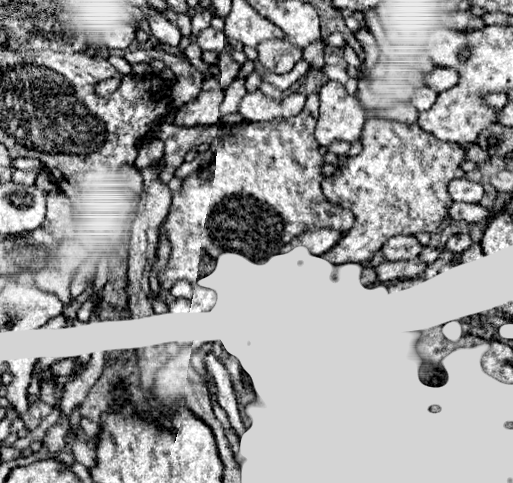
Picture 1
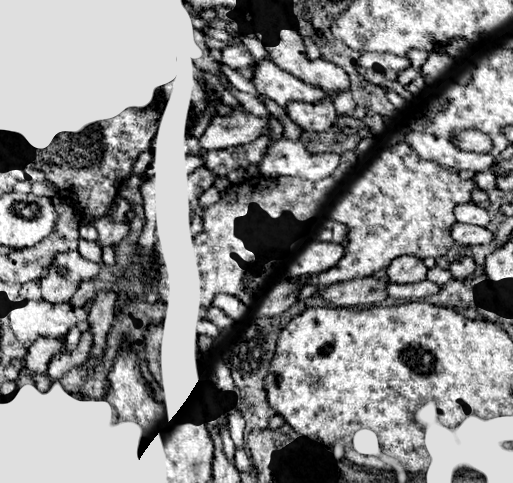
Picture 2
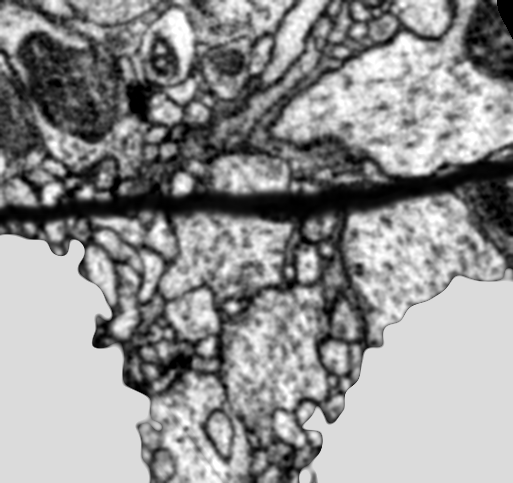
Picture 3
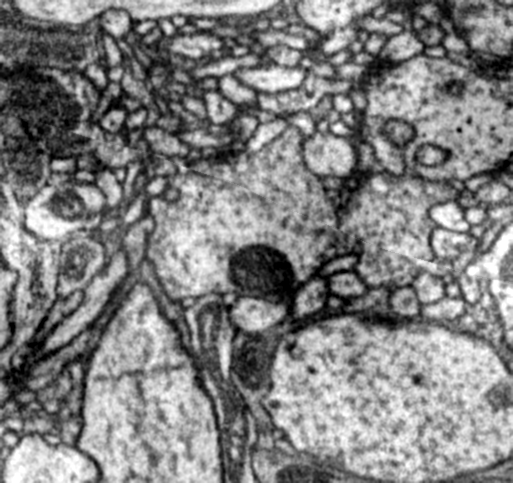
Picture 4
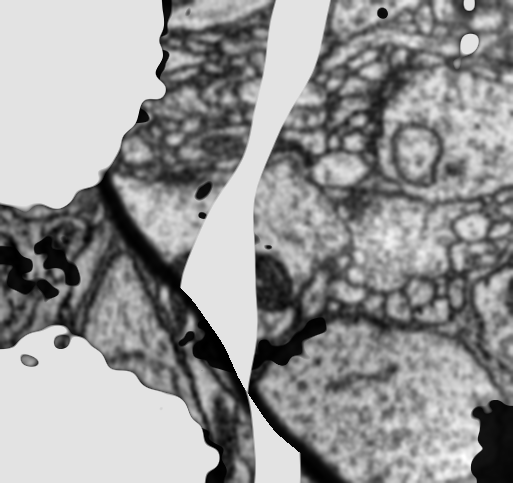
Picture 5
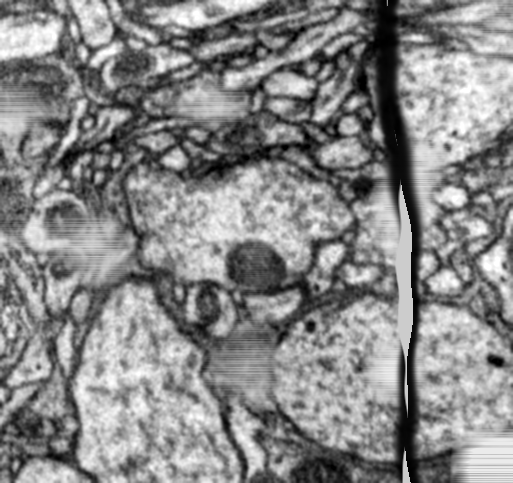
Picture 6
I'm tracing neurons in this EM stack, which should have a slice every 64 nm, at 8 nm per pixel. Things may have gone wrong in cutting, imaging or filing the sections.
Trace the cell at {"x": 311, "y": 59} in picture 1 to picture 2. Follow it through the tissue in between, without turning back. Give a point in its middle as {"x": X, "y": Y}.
{"x": 343, "y": 104}

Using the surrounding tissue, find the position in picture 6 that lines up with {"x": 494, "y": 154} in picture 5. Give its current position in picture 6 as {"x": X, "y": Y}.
{"x": 457, "y": 124}

